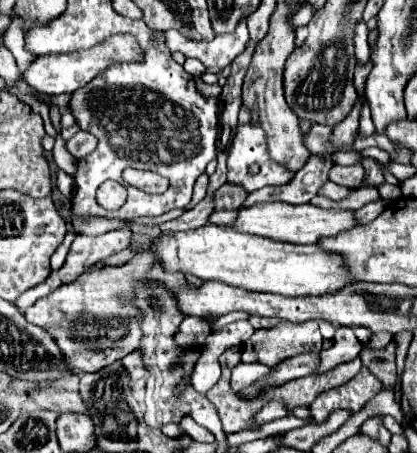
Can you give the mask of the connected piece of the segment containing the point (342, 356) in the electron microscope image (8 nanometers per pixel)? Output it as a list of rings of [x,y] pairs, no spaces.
[[[344,326],[338,328],[332,348],[320,350],[320,366],[316,368],[314,374],[326,374],[338,364],[354,360],[360,354],[360,350],[362,350],[362,344],[356,340],[352,328],[344,328]]]

